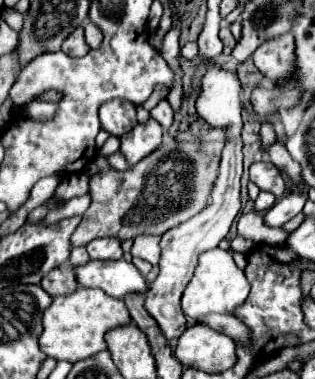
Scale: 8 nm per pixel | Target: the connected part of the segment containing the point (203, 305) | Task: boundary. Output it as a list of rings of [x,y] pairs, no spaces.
[[[214,248],[214,250],[206,250],[198,256],[198,266],[180,298],[180,304],[182,304],[182,312],[194,320],[198,320],[200,316],[210,314],[210,312],[232,314],[234,308],[240,306],[248,298],[248,292],[250,292],[250,284],[248,284],[244,272],[234,264],[232,252]]]

